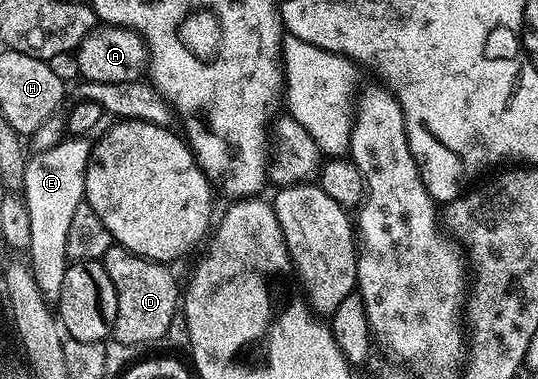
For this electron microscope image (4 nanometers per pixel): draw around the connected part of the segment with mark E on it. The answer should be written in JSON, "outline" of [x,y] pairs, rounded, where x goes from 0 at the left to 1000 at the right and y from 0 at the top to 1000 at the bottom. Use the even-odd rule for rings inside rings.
{"outline":[[[162,359],[112,367],[93,388],[61,401],[50,417],[37,470],[52,567],[58,570],[58,639],[48,675],[78,781],[95,799],[106,797],[130,697],[125,673],[128,591],[141,546],[158,528],[162,438],[171,404],[173,375]]]}

